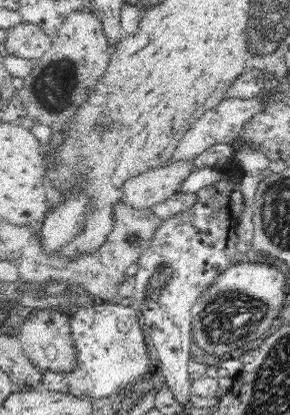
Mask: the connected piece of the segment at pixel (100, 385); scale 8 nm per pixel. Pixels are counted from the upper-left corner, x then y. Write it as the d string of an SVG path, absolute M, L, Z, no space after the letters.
M100 302L84 307L69 320L72 339L75 347L74 370L58 372L57 370L42 370L41 388L52 392L70 393L76 397L104 399L119 393L120 388L134 386L144 380L146 373L155 376L153 351L146 344L146 332L142 327L140 316L131 306L123 306L120 302Z

